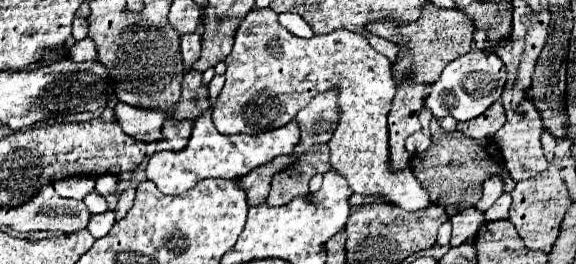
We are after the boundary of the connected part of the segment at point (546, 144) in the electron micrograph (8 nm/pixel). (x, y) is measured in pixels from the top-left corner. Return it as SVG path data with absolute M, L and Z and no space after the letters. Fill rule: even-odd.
M543 130L543 136L541 136L541 146L543 146L543 152L545 152L545 158L551 162L553 160L553 150L555 150L555 144L557 140L553 136L549 136L549 130Z

